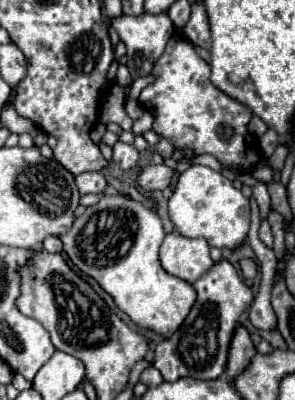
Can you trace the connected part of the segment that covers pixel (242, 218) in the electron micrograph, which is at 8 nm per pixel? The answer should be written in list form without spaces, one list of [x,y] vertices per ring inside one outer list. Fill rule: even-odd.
[[[194,164],[180,174],[172,198],[168,200],[168,216],[176,230],[186,238],[206,238],[214,248],[238,250],[244,246],[250,228],[250,204],[234,184],[208,166]]]

